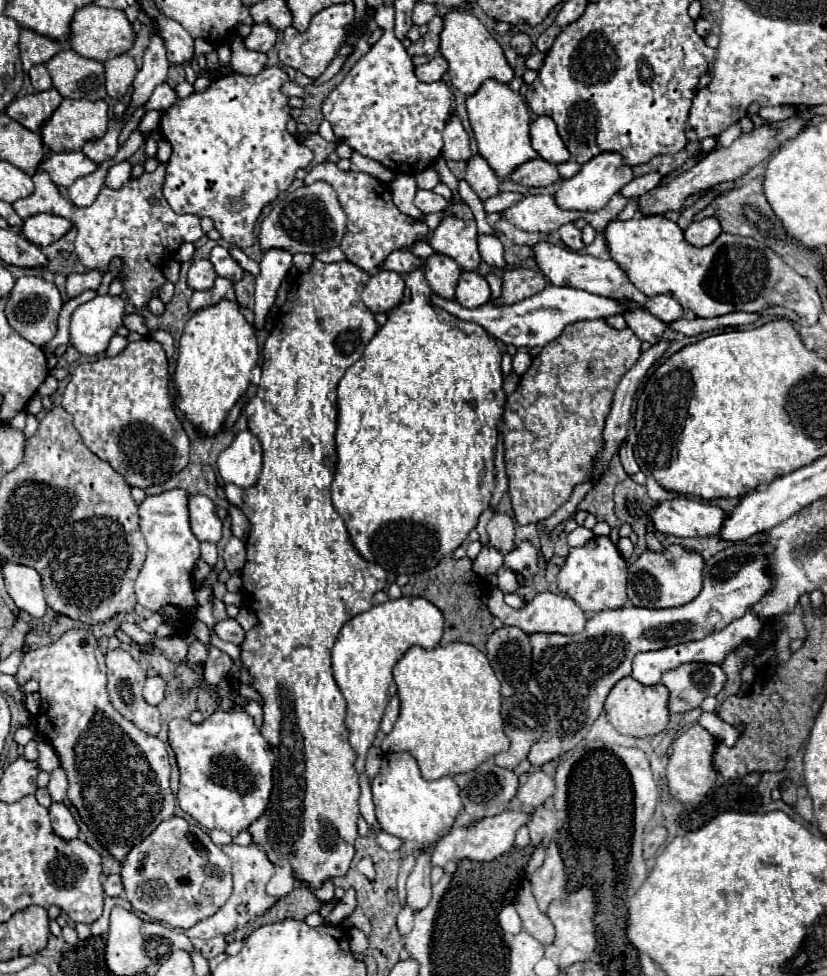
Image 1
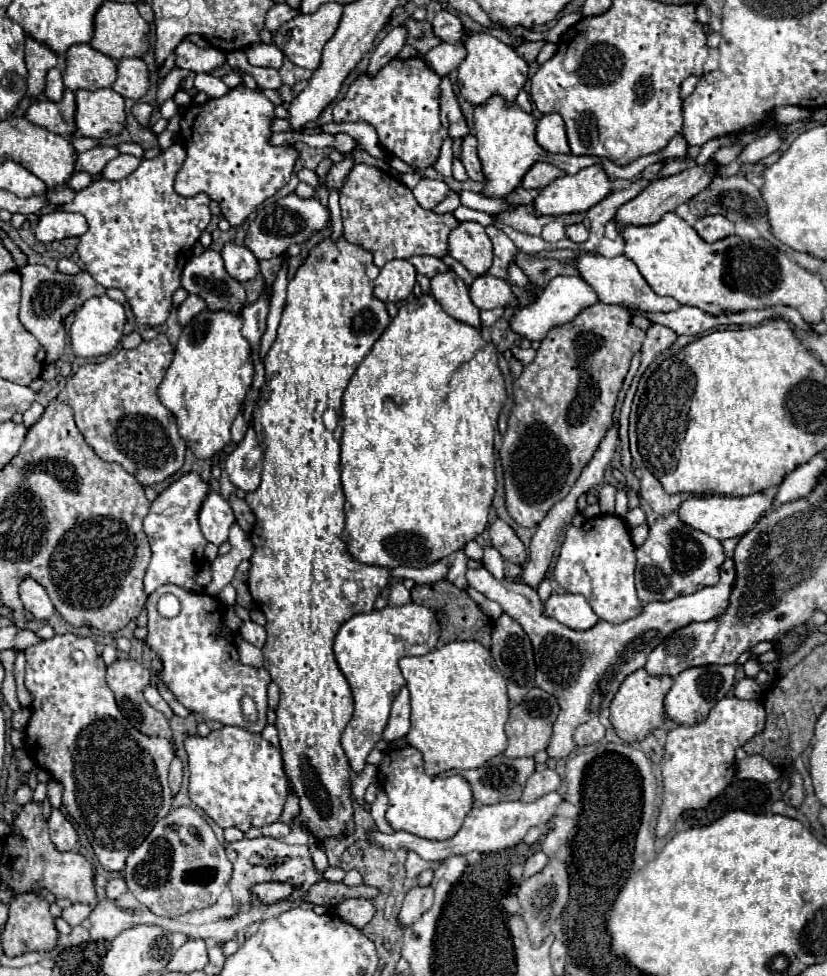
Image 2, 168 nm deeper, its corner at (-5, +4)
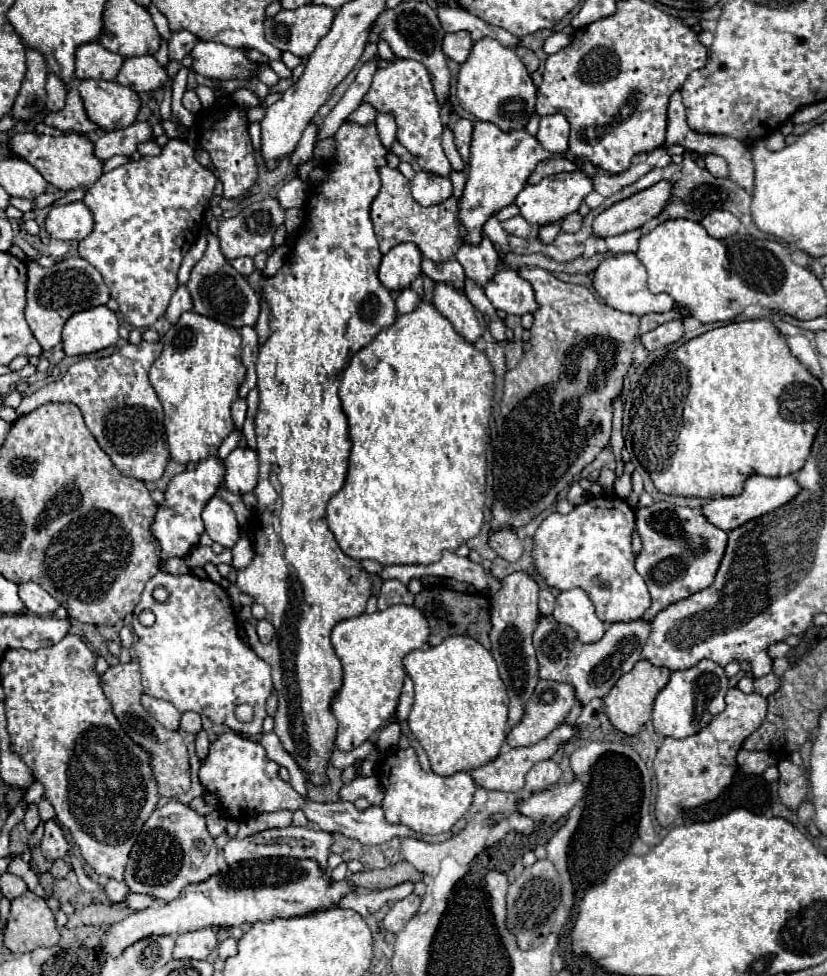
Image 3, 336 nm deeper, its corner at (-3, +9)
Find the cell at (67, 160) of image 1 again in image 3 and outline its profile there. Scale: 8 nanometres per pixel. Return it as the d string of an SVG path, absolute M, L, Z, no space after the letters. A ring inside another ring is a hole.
M133 123L119 131L107 131L95 143L95 157L101 161L111 159L113 155L131 155L137 151L137 143L151 139L149 123Z

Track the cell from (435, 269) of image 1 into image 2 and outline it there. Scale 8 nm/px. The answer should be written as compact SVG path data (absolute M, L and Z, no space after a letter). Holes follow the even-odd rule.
M453 270L431 278L431 294L449 316L469 326L481 328L479 308L471 302L469 288Z

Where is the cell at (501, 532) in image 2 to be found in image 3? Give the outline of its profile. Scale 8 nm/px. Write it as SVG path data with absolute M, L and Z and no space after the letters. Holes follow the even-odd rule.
M509 527L499 529L499 531L491 531L489 533L489 547L505 561L519 561L523 555L523 543L519 541L517 533Z

